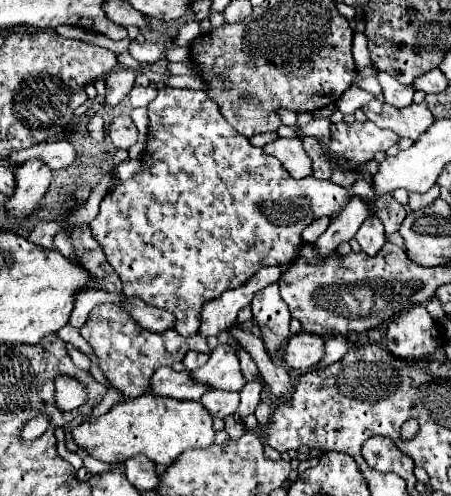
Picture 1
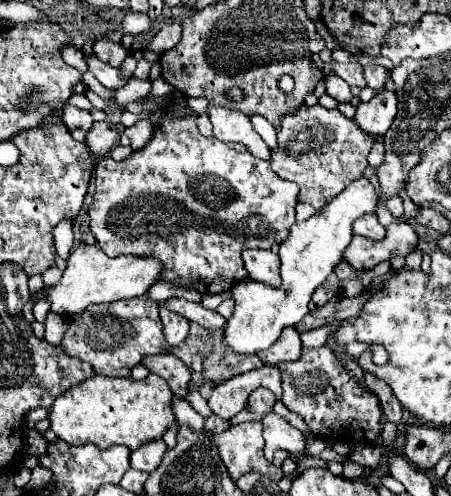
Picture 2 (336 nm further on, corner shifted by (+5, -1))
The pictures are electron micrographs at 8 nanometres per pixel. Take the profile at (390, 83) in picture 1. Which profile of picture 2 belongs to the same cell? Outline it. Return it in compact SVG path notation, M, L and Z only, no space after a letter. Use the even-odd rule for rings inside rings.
M330 60L330 72L340 76L342 80L346 80L350 86L360 86L364 88L364 76L362 76L362 68L360 68L360 62L358 60L350 60L346 64L340 64L340 62L334 62Z

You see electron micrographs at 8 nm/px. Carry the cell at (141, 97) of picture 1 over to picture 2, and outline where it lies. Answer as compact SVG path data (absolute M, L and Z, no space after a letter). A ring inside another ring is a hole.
M94 54L88 56L86 62L88 62L88 70L90 70L90 72L98 78L98 82L100 82L102 86L106 86L106 88L120 88L120 86L124 86L124 84L128 82L128 80L122 78L122 74L120 74L118 68L112 68L110 64L100 62Z

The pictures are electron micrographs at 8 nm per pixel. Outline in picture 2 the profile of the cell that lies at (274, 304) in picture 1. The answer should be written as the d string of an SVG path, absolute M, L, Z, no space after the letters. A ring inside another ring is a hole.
M244 250L242 252L246 270L252 280L264 284L280 284L280 260L272 250Z

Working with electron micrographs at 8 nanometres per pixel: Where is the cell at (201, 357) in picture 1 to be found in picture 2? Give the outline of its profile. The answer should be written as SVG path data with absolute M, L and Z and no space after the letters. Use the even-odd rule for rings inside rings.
M156 354L156 356L144 356L142 364L152 374L164 378L176 396L184 398L190 384L190 372L182 360L178 360L172 354Z

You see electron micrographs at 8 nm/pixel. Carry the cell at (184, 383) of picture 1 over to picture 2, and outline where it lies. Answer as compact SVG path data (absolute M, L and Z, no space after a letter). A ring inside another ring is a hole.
M270 412L268 416L264 416L262 424L264 424L264 440L266 440L264 452L266 452L268 460L272 460L272 454L276 450L286 450L292 456L306 454L304 434L300 430L292 428L284 418Z

